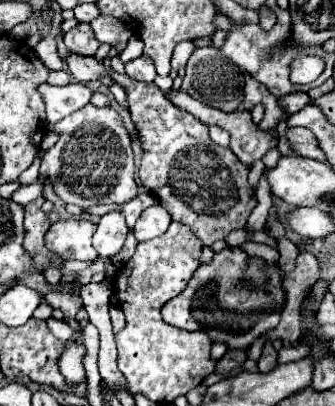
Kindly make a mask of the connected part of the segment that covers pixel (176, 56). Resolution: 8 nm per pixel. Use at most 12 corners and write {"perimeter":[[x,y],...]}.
{"perimeter":[[180,42],[172,54],[172,68],[186,66],[194,42]]}

